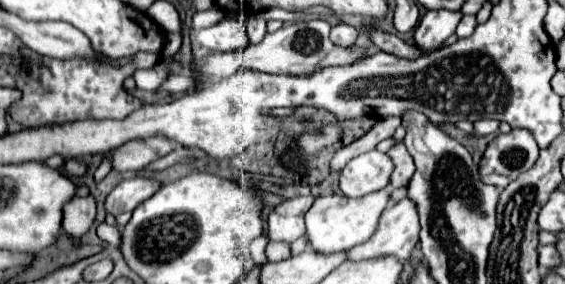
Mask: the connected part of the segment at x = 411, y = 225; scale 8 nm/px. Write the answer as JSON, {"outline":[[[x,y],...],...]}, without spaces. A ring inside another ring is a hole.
{"outline":[[[402,199],[390,207],[384,209],[382,217],[380,217],[380,223],[378,223],[378,229],[376,233],[362,245],[350,249],[346,255],[348,255],[348,261],[366,261],[366,259],[374,259],[374,257],[398,257],[398,259],[408,259],[414,245],[418,243],[418,231],[420,231],[420,223],[418,223],[418,211],[416,211],[416,205],[410,201],[410,199]]]}

